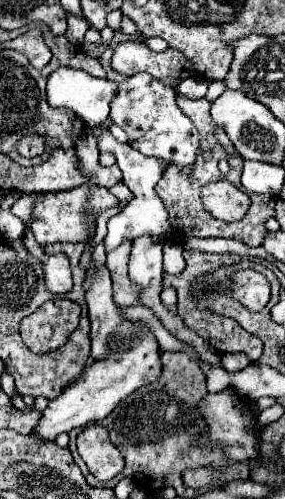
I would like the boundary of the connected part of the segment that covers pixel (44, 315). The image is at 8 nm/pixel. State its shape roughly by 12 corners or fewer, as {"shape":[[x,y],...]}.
{"shape":[[49,300],[21,322],[37,354],[55,350],[75,331],[80,306]]}

